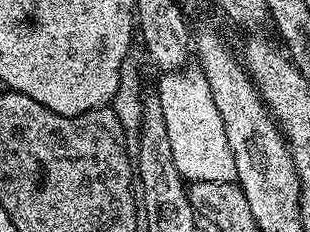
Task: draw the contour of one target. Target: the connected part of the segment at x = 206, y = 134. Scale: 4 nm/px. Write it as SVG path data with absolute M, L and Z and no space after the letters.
M198 68L164 72L159 78L157 96L161 103L161 115L165 115L165 131L169 133L169 147L173 150L173 163L184 182L235 181L233 151L229 151L229 139L225 139L225 123L221 123L221 111L213 103L209 83Z

